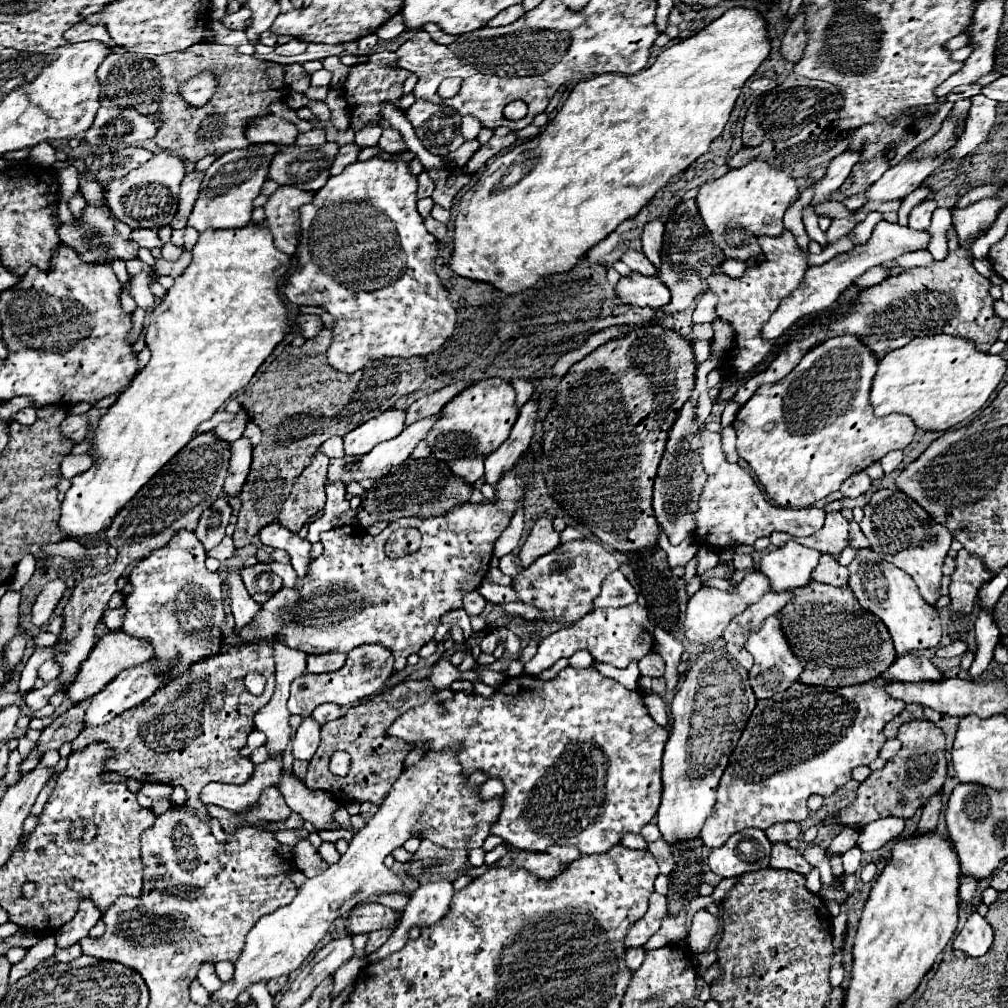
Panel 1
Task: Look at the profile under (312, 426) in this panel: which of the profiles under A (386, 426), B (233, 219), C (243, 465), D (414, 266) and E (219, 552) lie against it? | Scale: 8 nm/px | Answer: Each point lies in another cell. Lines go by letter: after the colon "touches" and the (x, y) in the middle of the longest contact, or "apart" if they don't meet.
A: touches (367, 420)
B: apart
C: touches (248, 472)
D: touches (367, 363)
E: touches (233, 542)

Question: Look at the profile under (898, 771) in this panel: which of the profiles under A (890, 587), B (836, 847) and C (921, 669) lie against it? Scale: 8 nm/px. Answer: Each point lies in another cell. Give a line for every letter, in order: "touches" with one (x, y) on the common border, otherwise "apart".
A: apart
B: touches (852, 826)
C: apart

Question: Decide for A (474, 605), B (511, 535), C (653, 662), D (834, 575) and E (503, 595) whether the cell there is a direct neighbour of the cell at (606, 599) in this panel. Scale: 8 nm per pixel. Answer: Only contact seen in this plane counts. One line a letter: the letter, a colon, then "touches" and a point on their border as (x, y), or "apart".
A: apart
B: apart
C: apart
D: apart
E: apart

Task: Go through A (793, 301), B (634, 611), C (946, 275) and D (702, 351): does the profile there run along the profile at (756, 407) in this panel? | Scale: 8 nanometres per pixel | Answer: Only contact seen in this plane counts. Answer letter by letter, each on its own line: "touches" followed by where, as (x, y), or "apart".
A: apart
B: apart
C: touches (811, 349)
D: apart

